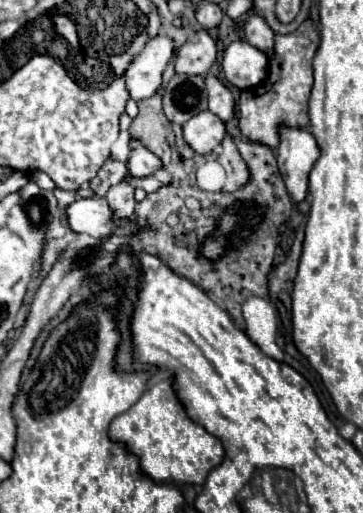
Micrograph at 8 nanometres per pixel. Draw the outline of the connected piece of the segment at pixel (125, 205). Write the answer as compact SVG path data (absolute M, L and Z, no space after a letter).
M125 179L107 191L107 203L113 209L113 213L117 213L117 217L125 217L125 219L133 217L135 203L137 203L133 193L135 193L135 187L129 185Z

